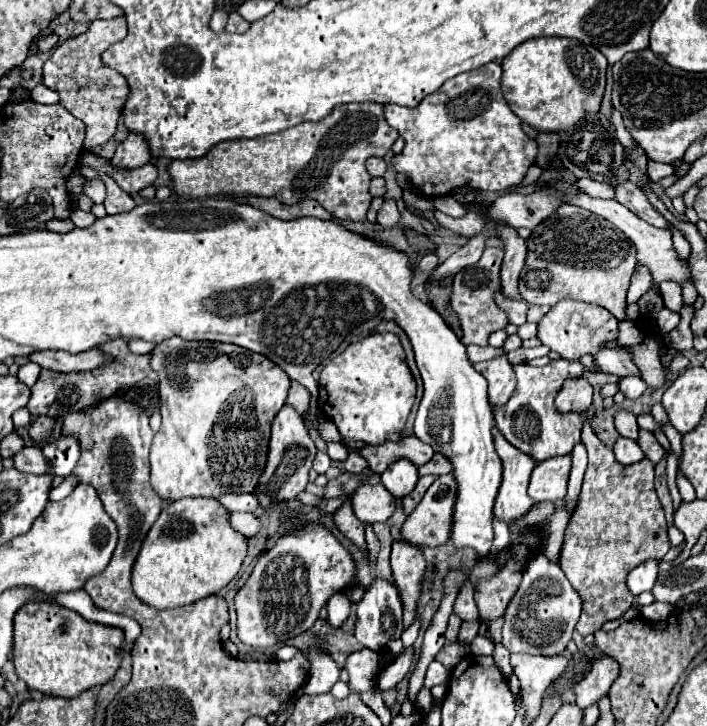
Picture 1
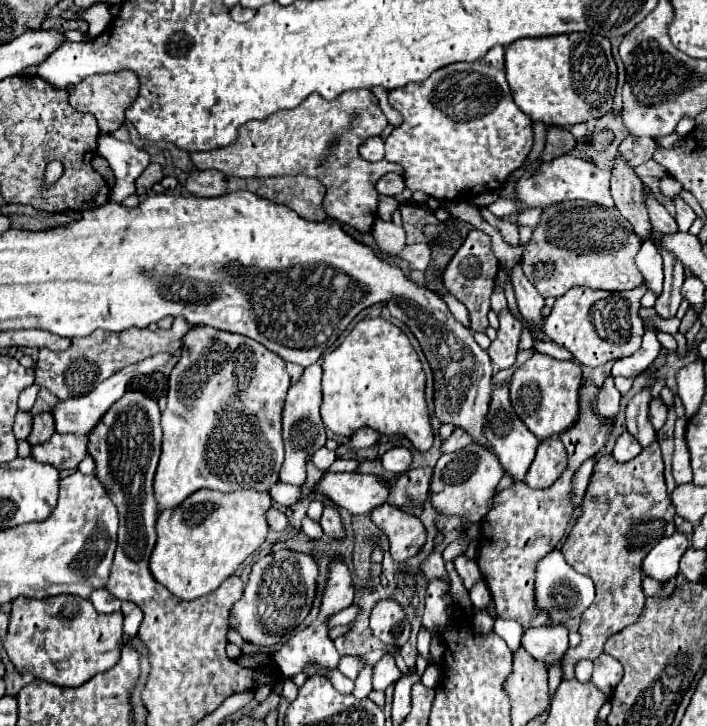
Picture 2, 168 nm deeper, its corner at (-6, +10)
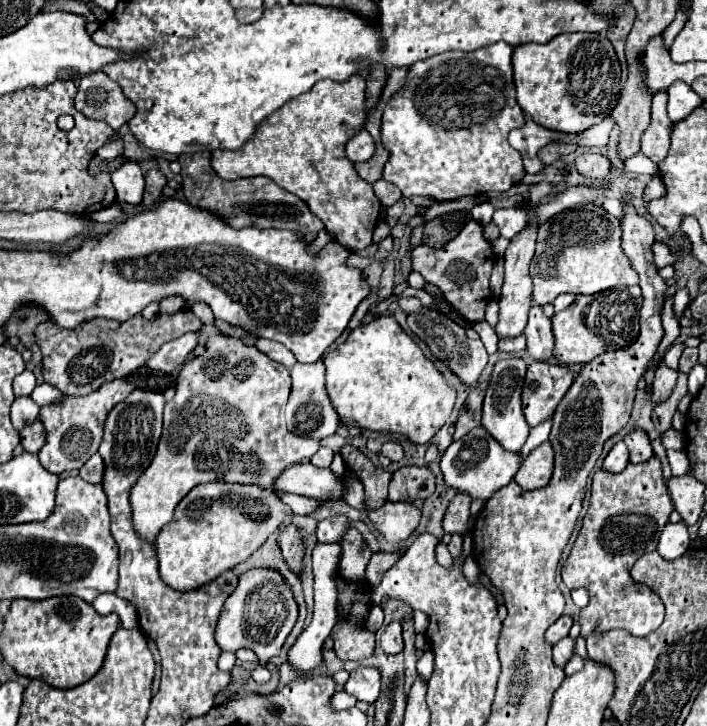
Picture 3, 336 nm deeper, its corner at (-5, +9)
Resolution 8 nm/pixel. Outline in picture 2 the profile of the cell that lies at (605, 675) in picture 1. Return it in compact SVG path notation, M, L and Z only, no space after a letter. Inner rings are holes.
M582 660L582 662L578 664L578 668L576 668L576 678L578 678L580 682L590 682L590 678L592 678L592 662L590 662L590 660Z

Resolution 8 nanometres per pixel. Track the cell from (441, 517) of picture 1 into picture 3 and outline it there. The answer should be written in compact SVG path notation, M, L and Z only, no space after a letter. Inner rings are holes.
M481 425L471 429L465 437L453 441L445 451L445 455L441 457L441 471L449 487L453 487L455 491L465 491L471 497L485 497L485 499L489 499L497 489L505 487L517 473L519 465L521 453L503 449L501 443L495 441L489 435L489 431L485 431Z

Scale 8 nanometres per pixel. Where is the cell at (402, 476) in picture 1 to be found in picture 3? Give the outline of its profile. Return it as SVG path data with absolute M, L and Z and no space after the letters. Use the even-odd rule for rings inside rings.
M393 441L385 443L385 445L381 447L381 453L383 453L385 457L389 457L391 461L401 461L401 459L403 459L403 447L401 447L399 443L393 443Z

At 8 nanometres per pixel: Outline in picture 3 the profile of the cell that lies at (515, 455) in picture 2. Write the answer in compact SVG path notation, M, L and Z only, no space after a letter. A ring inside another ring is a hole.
M521 357L499 359L493 367L485 401L483 401L483 421L481 421L483 427L509 451L519 451L529 435L529 425L521 409L521 389L523 389L525 371L527 371L527 363Z

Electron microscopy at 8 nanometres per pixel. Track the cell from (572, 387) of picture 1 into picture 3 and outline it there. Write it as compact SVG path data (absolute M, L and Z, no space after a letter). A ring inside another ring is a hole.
M651 457L641 465L629 463L621 475L607 473L605 469L593 475L589 511L583 519L579 537L573 543L571 555L561 569L563 583L569 589L583 587L589 591L589 605L581 609L579 617L583 637L611 629L649 635L663 623L665 605L655 591L635 583L629 577L629 569L641 555L657 549L659 535L669 523L671 511L673 501L667 493L657 457Z

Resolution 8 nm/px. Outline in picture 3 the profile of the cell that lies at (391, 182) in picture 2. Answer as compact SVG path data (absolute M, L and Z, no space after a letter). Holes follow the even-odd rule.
M375 181L373 183L373 191L377 195L377 199L381 201L383 207L391 207L393 203L397 203L401 199L401 191L395 187L395 185L389 185L389 181Z

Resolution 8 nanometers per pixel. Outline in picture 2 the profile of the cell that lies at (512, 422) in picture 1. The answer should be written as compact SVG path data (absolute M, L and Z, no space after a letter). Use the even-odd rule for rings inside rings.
M536 352L530 360L526 360L510 380L510 402L518 418L526 424L526 428L538 438L546 440L552 436L560 436L570 430L580 416L580 386L582 386L582 370L580 364L560 362L552 356Z

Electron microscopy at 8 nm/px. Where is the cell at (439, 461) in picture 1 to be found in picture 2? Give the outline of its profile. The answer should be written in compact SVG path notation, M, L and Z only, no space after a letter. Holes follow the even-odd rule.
M454 430L454 432L452 432L452 436L450 436L450 438L442 444L440 454L450 454L450 452L456 452L456 450L460 450L460 448L468 446L468 444L472 444L470 436L466 436L466 432L458 432L458 430Z

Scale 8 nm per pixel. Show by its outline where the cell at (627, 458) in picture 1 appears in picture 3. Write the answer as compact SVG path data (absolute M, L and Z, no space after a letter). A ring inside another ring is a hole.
M619 441L619 443L615 443L613 449L607 453L607 457L605 457L605 461L603 461L603 467L605 467L605 471L609 471L609 473L621 473L621 471L627 467L627 463L629 463L629 451L625 449L623 441Z

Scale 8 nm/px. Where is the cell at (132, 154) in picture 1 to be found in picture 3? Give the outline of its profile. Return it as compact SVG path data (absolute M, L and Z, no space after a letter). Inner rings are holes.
M135 161L123 163L115 173L111 173L111 179L113 179L113 187L117 191L119 203L137 205L141 201L145 181L143 181L143 173Z

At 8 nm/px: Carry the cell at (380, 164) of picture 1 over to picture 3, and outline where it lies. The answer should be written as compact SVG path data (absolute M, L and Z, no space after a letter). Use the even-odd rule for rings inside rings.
M361 129L361 133L357 133L353 139L349 139L349 145L345 147L345 155L353 163L367 161L373 153L375 153L375 145L373 145L373 139L367 129Z

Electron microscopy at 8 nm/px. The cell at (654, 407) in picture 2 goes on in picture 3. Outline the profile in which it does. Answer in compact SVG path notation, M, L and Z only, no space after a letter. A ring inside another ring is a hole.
M661 361L655 369L655 379L653 379L653 385L651 385L653 401L655 403L665 401L669 397L669 391L673 391L675 381L677 381L677 371L673 371L671 367L665 365L665 361Z

